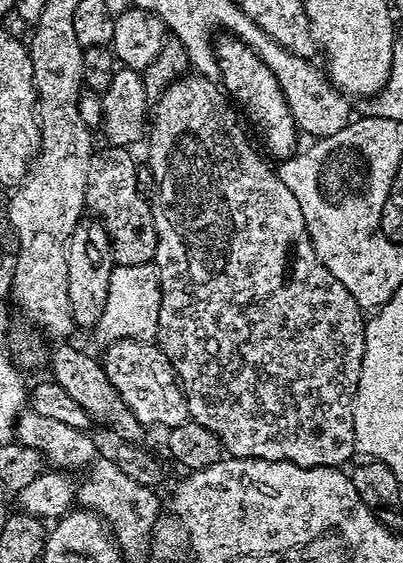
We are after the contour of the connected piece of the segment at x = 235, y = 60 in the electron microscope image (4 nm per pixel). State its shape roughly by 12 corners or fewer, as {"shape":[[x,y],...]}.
{"shape":[[234,35],[215,40],[219,82],[263,150],[290,158],[298,128],[274,72]]}

